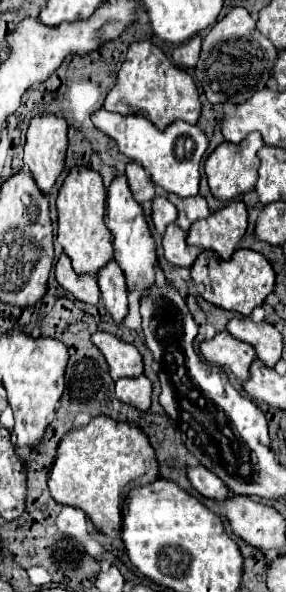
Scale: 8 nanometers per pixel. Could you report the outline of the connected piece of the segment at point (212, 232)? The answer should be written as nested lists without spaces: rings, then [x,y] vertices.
[[[231,201],[207,219],[195,221],[187,233],[187,243],[199,249],[211,249],[223,259],[231,259],[235,247],[247,231],[247,207],[243,201]]]

